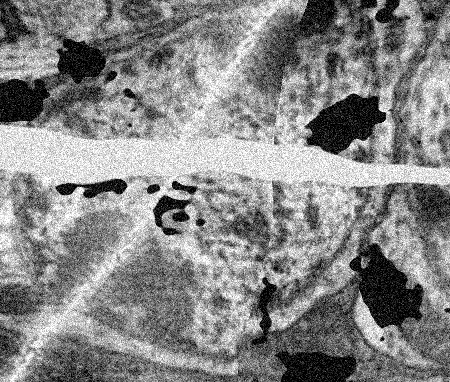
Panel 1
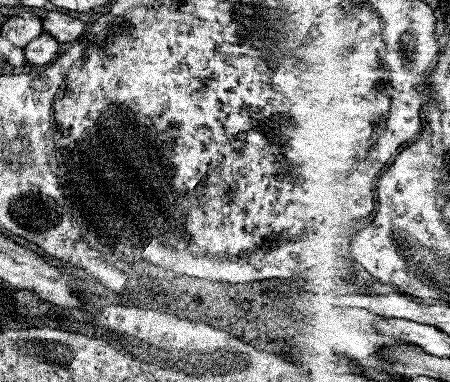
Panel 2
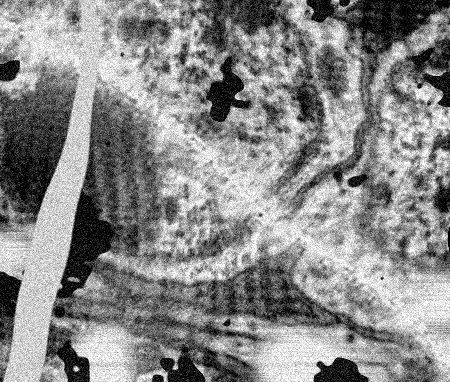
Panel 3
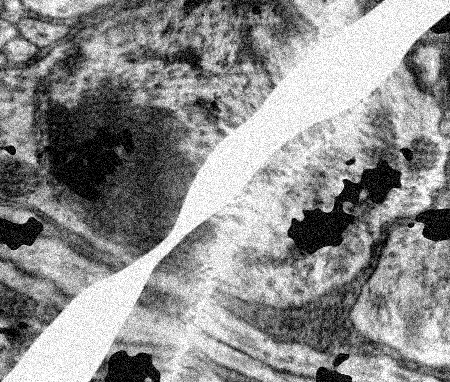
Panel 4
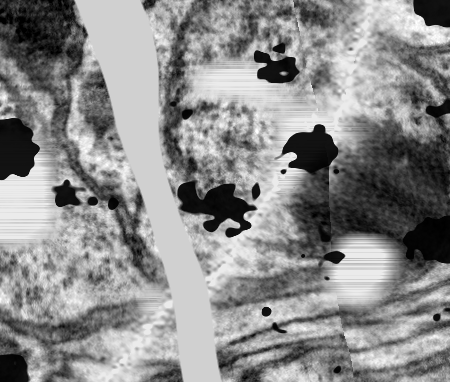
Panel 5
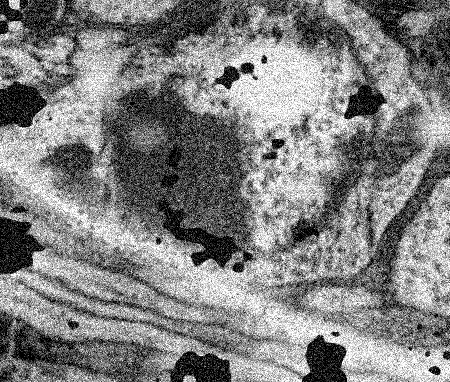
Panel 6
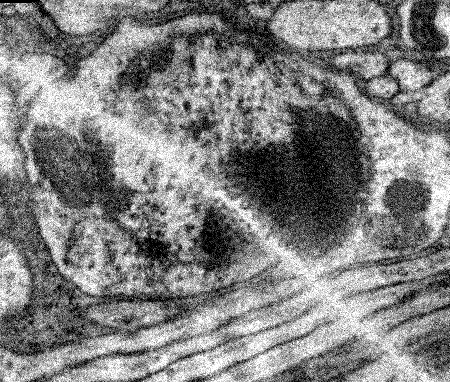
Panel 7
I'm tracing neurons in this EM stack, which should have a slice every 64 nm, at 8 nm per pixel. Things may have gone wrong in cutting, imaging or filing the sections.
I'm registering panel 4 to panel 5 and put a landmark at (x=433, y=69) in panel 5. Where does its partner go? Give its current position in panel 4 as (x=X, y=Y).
(x=56, y=38)

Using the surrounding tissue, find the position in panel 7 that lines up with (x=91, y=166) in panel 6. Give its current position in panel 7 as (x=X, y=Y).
(x=389, y=203)

